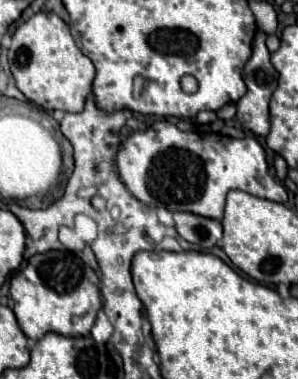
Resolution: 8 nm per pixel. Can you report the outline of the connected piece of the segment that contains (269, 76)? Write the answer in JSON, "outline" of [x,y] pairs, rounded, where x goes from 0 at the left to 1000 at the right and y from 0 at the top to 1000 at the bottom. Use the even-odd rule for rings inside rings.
{"outline":[[[886,90],[852,95],[846,148],[812,185],[812,211],[832,243],[792,269],[799,322],[859,359],[893,359],[893,348],[906,343],[899,269],[933,222],[933,190],[906,169],[906,137],[886,106]]]}

